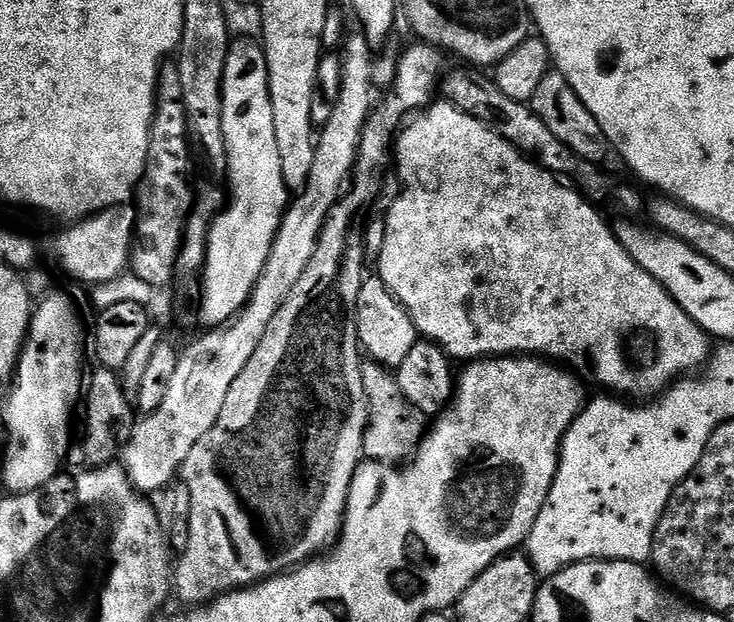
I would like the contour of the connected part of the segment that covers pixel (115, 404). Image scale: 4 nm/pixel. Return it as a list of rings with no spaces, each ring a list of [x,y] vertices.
[[[100,366],[97,369],[86,384],[88,409],[84,412],[84,437],[73,443],[66,457],[67,463],[72,463],[76,470],[103,468],[113,463],[121,455],[134,427],[132,404],[128,401],[130,396],[125,391],[123,379],[111,368]]]

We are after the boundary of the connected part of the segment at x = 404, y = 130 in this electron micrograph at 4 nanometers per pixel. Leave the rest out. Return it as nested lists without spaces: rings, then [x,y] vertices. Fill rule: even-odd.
[[[433,103],[426,114],[409,119],[401,127],[394,141],[394,164],[400,167],[398,179],[403,194],[386,212],[388,221],[386,246],[382,248],[378,261],[380,267],[378,275],[386,282],[386,286],[396,299],[407,308],[412,321],[416,324],[417,333],[423,339],[440,345],[453,361],[475,362],[481,358],[499,358],[509,354],[547,354],[556,362],[577,360],[580,364],[589,360],[598,383],[613,388],[616,391],[613,393],[624,396],[630,394],[640,397],[638,398],[640,400],[648,400],[663,393],[679,376],[701,369],[709,359],[708,333],[701,332],[699,326],[689,320],[686,312],[678,306],[678,302],[672,300],[672,295],[653,276],[646,274],[646,270],[642,270],[642,266],[638,266],[638,262],[634,262],[630,254],[626,254],[626,250],[618,242],[615,231],[611,227],[608,229],[607,222],[591,208],[593,205],[575,187],[567,188],[564,185],[567,183],[561,177],[541,168],[539,163],[533,162],[510,141],[499,136],[490,125],[466,114],[453,104]],[[640,333],[643,334],[642,340],[646,344],[644,372],[629,370],[624,356],[626,336]]]

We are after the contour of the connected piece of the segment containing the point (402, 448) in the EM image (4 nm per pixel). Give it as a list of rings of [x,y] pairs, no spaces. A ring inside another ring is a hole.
[[[365,363],[362,382],[368,399],[368,429],[364,435],[364,456],[381,462],[404,462],[420,447],[426,435],[426,417],[402,394],[395,375],[382,364]]]

